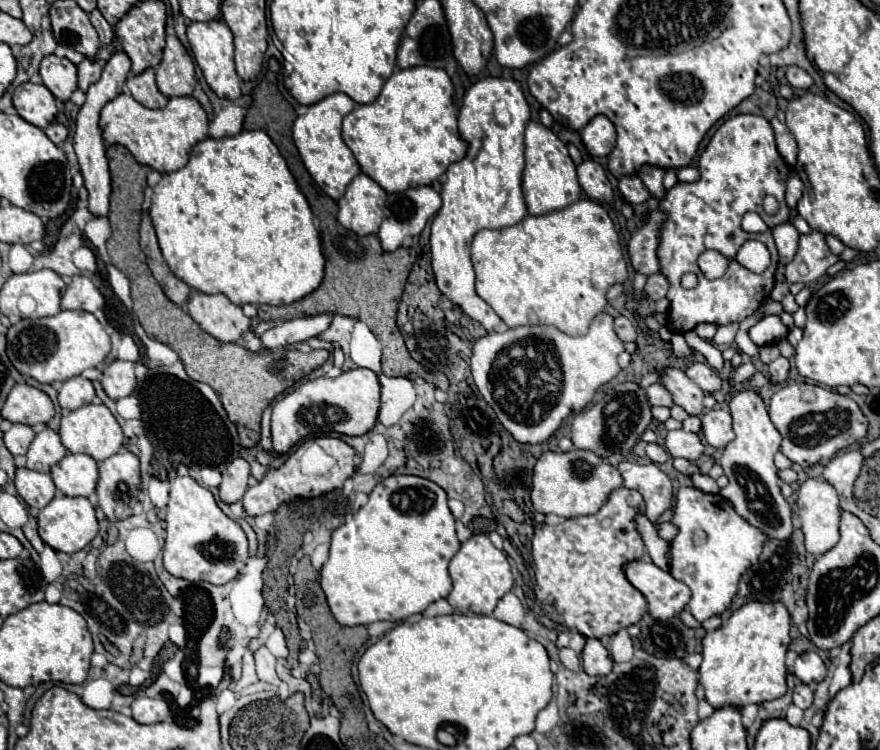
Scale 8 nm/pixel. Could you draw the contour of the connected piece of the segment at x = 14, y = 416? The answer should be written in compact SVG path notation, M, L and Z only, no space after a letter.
M24 382L12 388L2 408L2 418L28 426L34 426L38 422L48 424L52 416L54 416L54 404L50 396Z

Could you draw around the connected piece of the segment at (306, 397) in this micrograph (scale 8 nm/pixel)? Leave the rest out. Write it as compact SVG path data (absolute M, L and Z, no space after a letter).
M368 368L342 372L338 378L314 378L280 398L272 408L272 444L278 454L288 452L306 436L322 436L340 432L346 436L362 436L370 432L378 420L380 382Z

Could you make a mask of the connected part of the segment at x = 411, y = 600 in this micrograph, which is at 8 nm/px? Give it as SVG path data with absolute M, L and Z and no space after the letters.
M388 476L370 492L370 500L332 534L330 558L322 566L322 590L334 618L342 626L372 624L376 620L400 622L424 612L438 598L452 590L448 562L458 552L460 542L454 530L454 516L446 504L446 492L420 476Z

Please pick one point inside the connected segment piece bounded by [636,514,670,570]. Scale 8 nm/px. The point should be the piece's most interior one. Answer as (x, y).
(659, 550)

